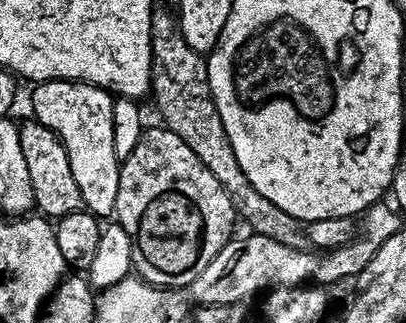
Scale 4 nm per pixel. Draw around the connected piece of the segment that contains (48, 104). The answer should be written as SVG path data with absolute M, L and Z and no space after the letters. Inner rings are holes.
M51 78L49 82L39 82L33 89L34 95L30 98L30 106L34 109L33 117L43 122L66 149L68 164L72 168L72 180L76 180L76 188L80 188L83 207L99 220L113 219L120 165L120 160L116 156L116 148L112 144L112 108L115 95L101 86L93 86L91 82L64 78Z

